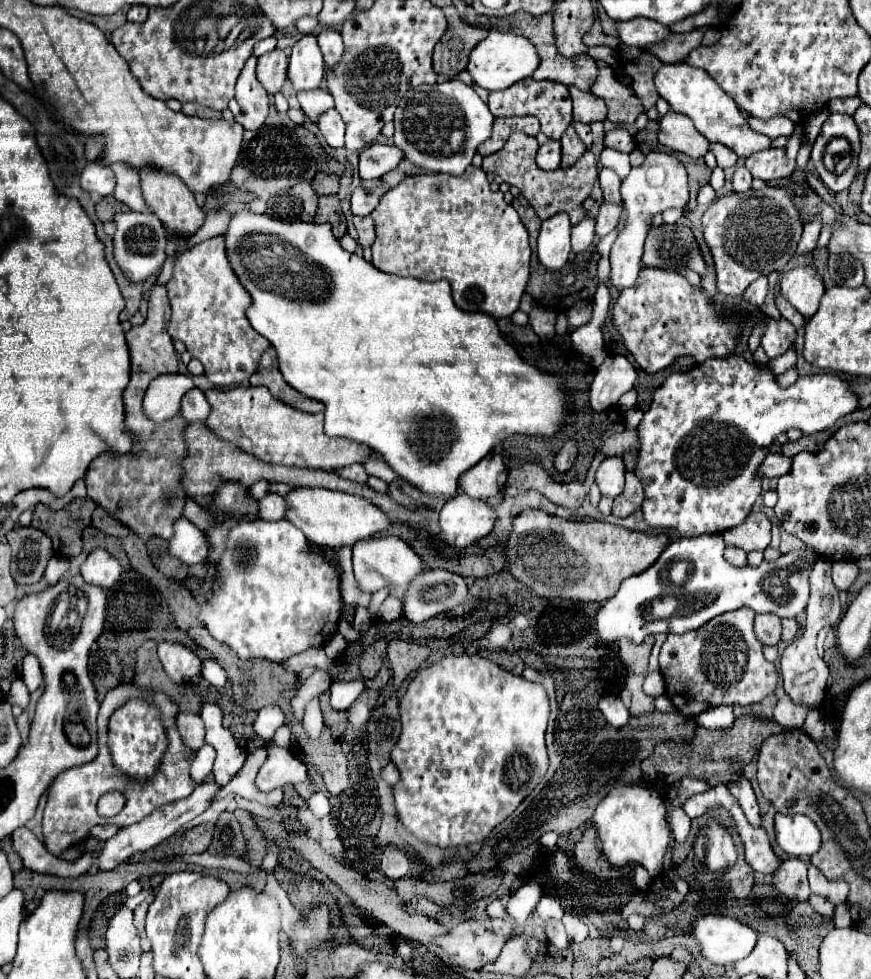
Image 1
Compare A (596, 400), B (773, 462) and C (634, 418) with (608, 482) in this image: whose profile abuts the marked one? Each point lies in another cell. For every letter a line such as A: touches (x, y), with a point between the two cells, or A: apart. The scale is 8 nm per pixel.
A: apart
B: apart
C: apart

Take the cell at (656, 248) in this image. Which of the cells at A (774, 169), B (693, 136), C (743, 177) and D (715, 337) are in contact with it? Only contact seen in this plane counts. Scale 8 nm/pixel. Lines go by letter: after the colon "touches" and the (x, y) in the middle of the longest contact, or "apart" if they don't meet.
A: apart
B: apart
C: apart
D: touches (664, 269)

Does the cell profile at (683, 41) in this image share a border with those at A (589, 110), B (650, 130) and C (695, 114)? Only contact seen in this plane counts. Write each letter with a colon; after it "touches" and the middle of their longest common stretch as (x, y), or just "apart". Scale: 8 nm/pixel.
A: apart
B: apart
C: touches (672, 62)

